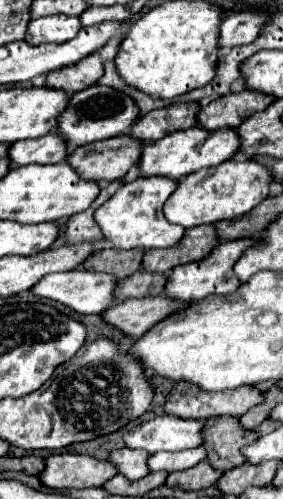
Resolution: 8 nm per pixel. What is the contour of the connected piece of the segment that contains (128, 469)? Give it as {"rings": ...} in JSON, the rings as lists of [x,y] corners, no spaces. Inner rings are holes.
{"rings":[[[119,448],[119,450],[113,450],[109,456],[109,460],[117,466],[117,470],[129,480],[141,480],[143,476],[149,474],[147,458],[149,458],[149,452],[139,452],[133,448]]]}

